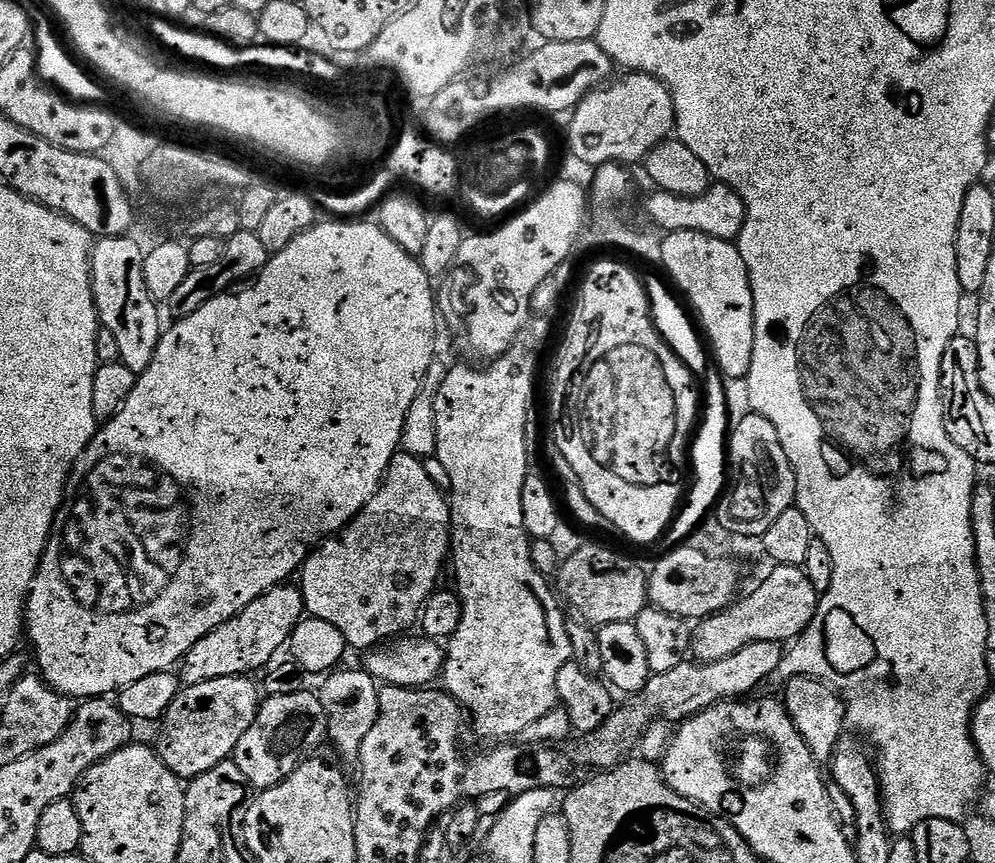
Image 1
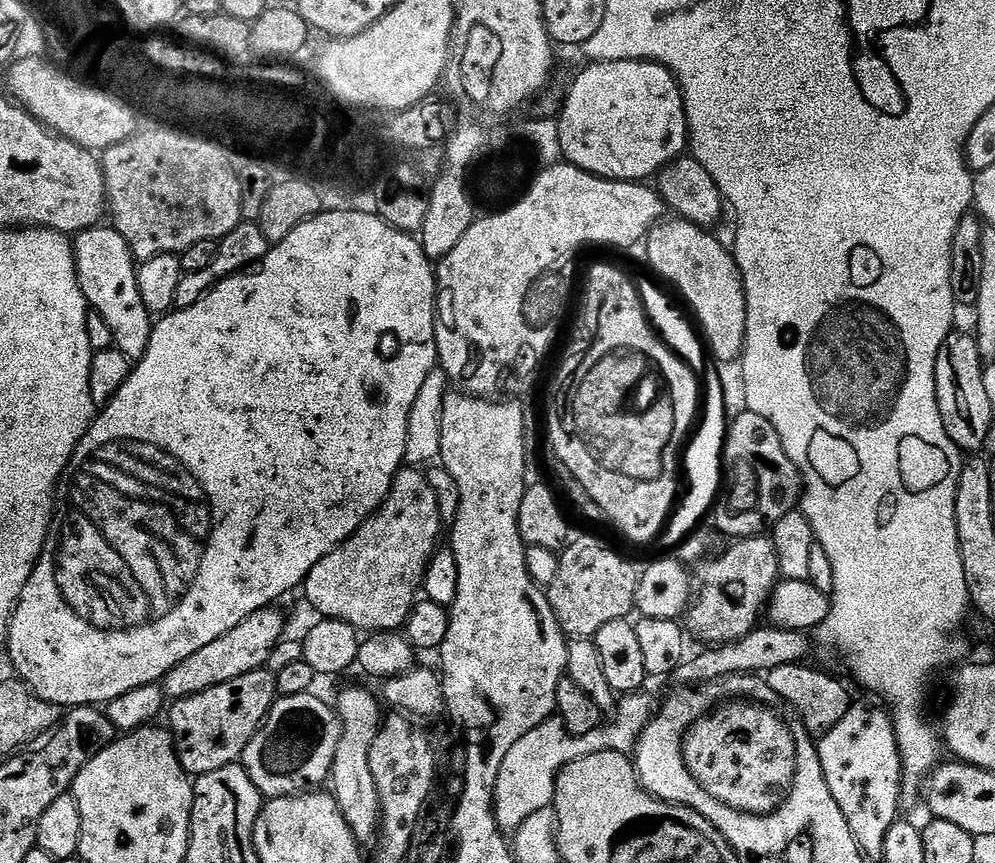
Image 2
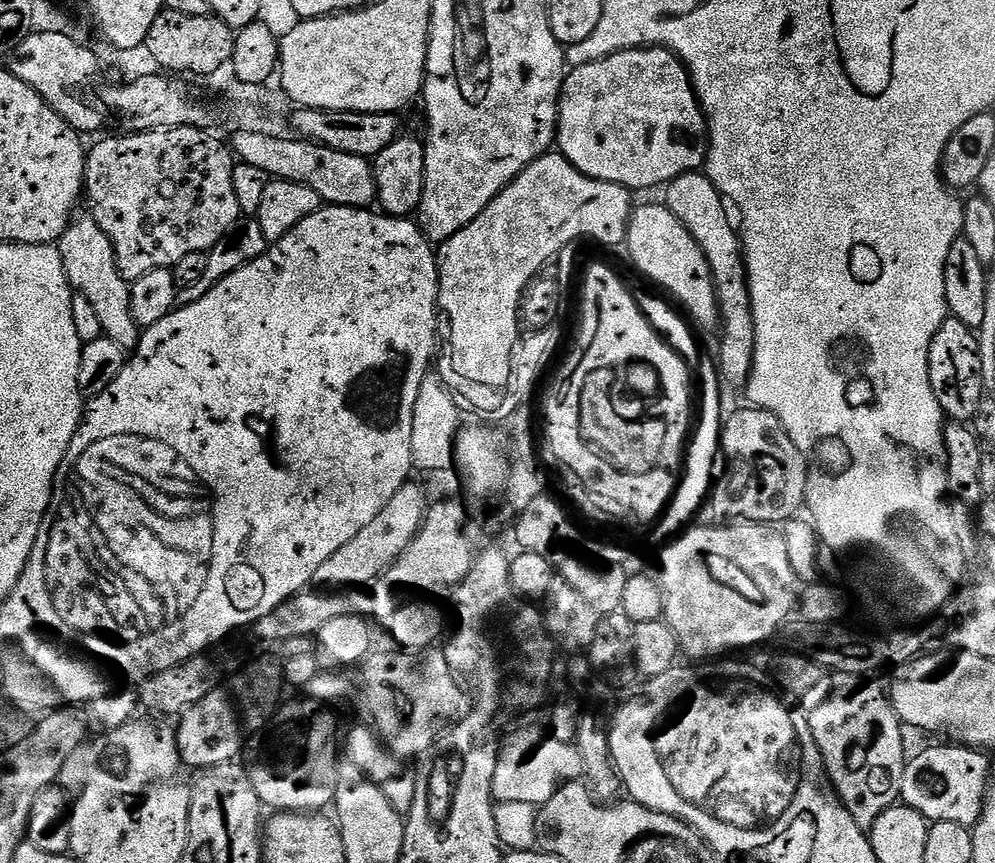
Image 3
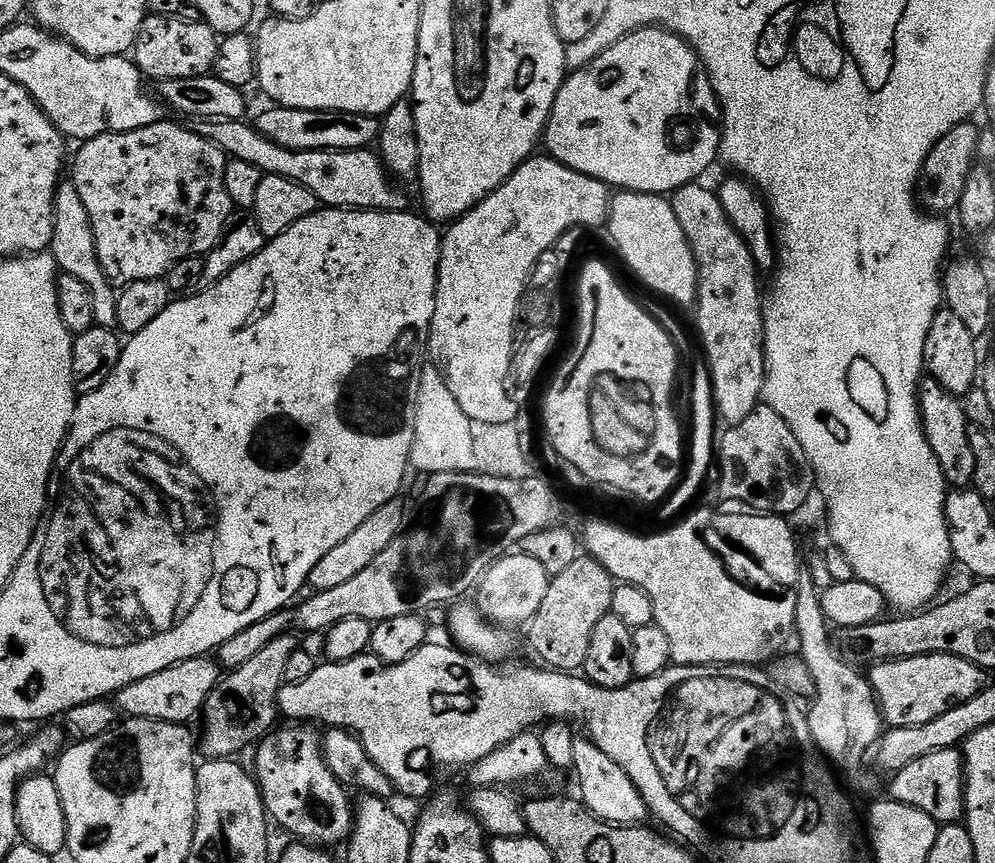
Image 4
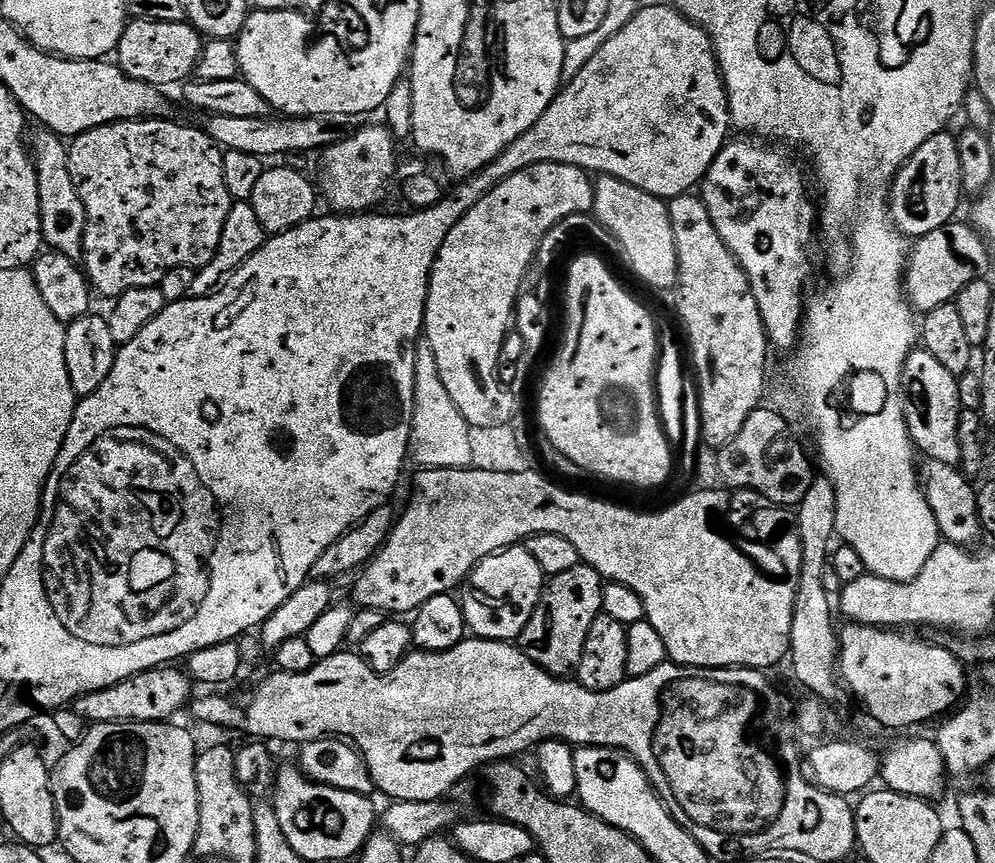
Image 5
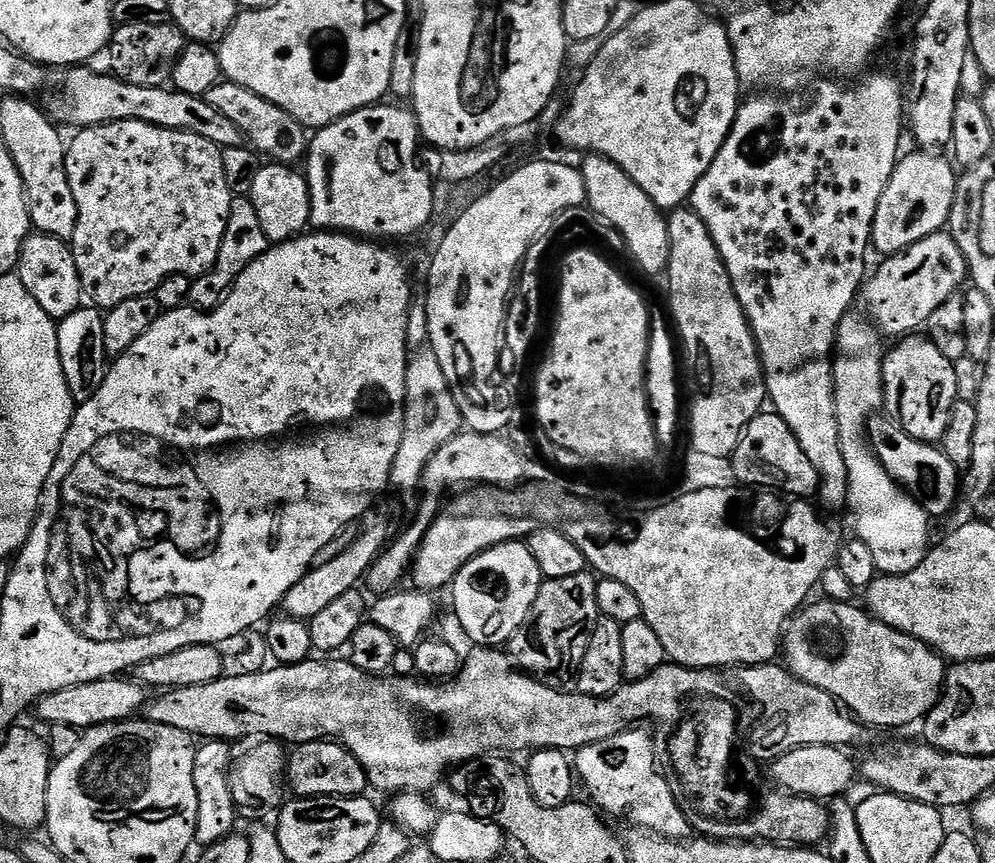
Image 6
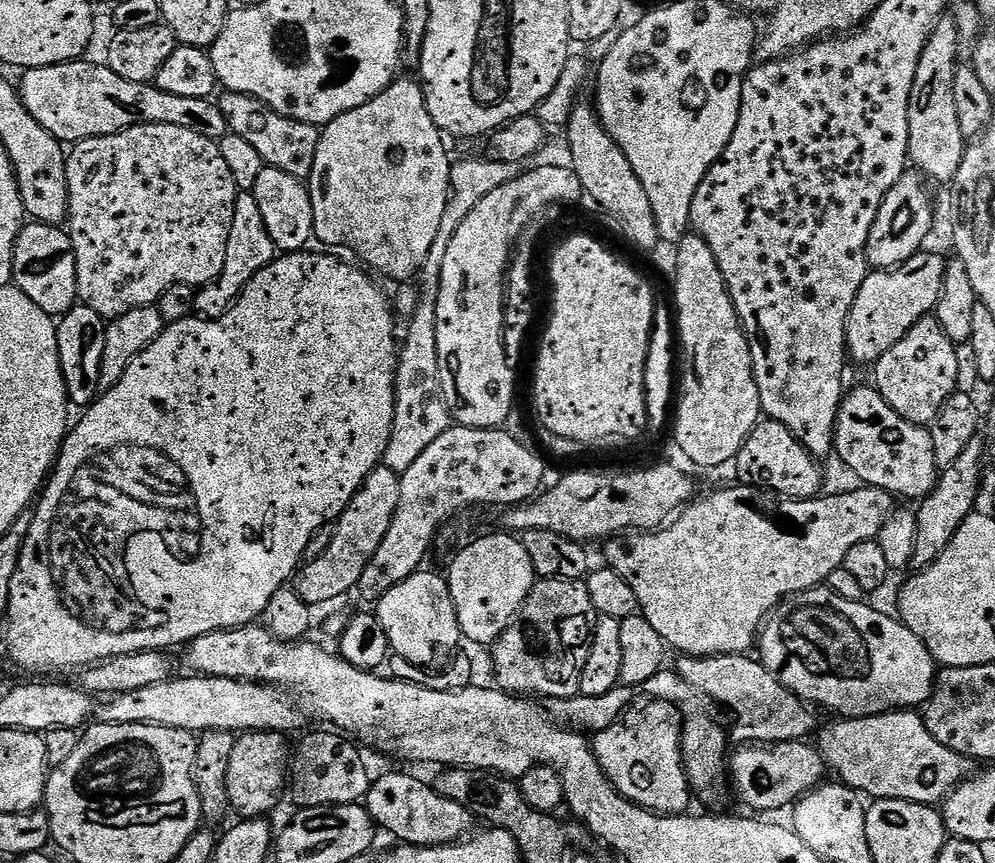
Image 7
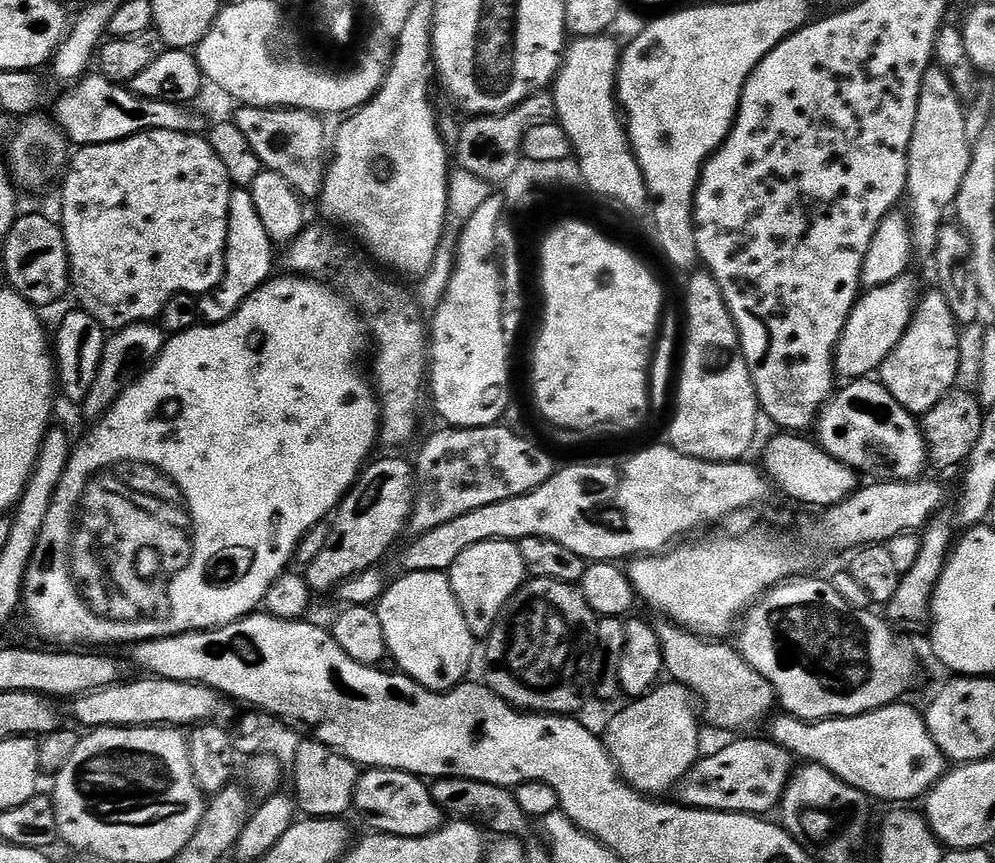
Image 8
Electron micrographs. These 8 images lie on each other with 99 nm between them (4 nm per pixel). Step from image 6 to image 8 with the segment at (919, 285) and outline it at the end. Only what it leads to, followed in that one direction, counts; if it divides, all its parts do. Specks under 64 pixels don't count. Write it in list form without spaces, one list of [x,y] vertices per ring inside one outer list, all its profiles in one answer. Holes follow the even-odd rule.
[[[905,274],[886,286],[867,289],[857,299],[842,330],[840,341],[836,344],[834,372],[837,377],[845,376],[843,379],[848,382],[871,377],[892,353],[894,346],[898,346],[918,303],[916,284],[910,277]]]

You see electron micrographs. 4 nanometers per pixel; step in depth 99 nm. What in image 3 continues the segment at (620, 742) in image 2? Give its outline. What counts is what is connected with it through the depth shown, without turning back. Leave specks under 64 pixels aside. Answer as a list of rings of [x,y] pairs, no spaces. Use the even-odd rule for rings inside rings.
[[[538,726],[518,729],[503,745],[495,767],[492,797],[497,802],[524,802],[541,807],[559,785],[579,781],[584,776],[581,752],[571,743],[548,736]]]

